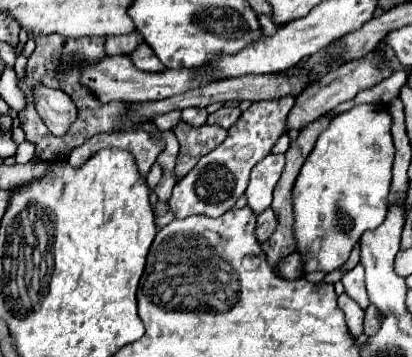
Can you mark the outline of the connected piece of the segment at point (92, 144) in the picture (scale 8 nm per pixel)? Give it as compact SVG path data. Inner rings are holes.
M144 130L134 132L114 132L114 134L96 134L68 156L68 164L74 168L80 168L92 154L100 152L102 148L124 148L128 150L138 166L138 172L142 178L146 178L150 166L154 164L156 156L164 148L162 142L152 142L152 138Z

